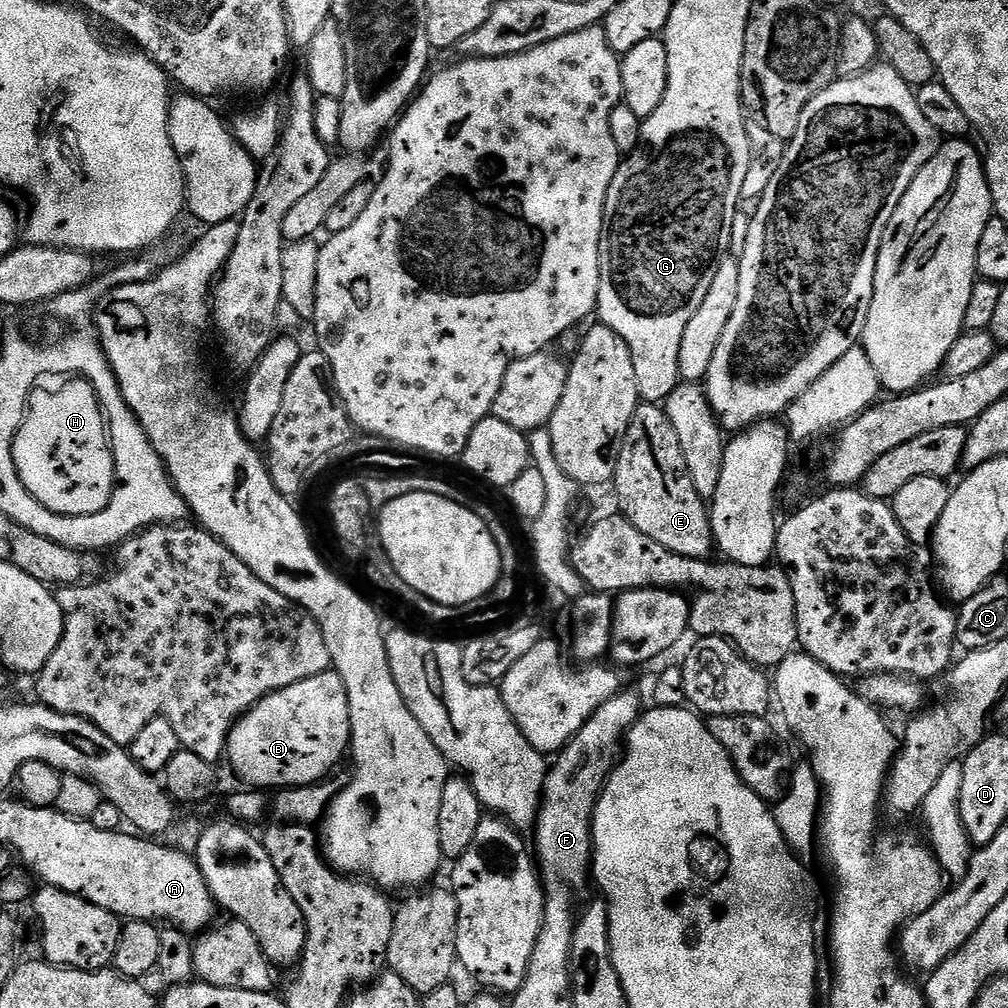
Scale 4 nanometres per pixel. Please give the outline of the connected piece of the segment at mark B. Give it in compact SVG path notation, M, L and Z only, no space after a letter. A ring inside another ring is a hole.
M329 670L318 674L314 678L306 678L302 682L294 682L294 686L286 686L277 692L271 692L268 696L263 696L254 707L249 708L235 724L232 725L232 732L228 735L228 747L226 749L226 760L232 763L232 768L236 771L238 779L252 790L283 790L286 788L305 788L308 784L319 784L321 780L331 777L336 768L336 763L343 756L347 757L350 752L352 742L352 723L350 722L350 702L348 701L348 691L342 682L342 678L334 670Z

